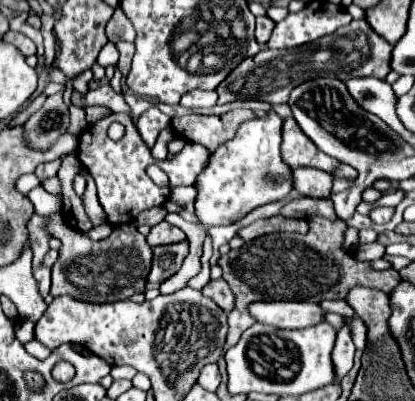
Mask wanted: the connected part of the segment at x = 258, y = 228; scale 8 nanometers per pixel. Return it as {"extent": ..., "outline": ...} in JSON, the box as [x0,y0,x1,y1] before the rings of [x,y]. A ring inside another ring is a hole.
{"extent":[238,215,308,241],"outline":[[[276,215],[276,217],[270,217],[270,219],[260,219],[244,229],[238,231],[238,235],[244,239],[244,241],[252,241],[260,235],[266,235],[266,233],[276,233],[276,231],[298,231],[298,233],[306,233],[308,231],[308,221],[304,219],[286,219],[282,215]]]}

